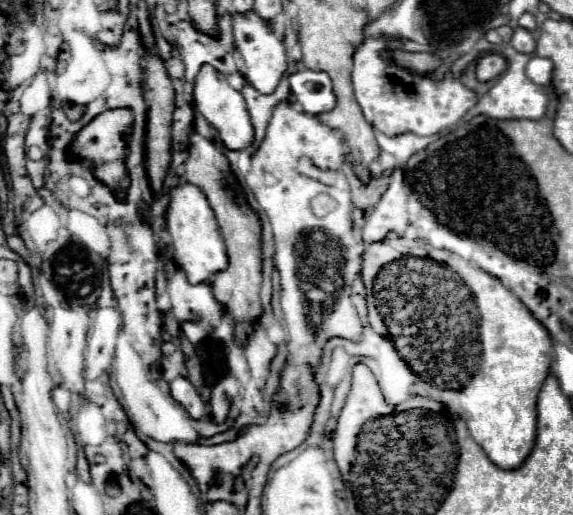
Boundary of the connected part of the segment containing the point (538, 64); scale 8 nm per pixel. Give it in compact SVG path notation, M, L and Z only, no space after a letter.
M531 56L529 64L527 64L527 76L541 86L547 86L551 82L551 74L553 74L553 62L549 58L539 58L539 56Z

